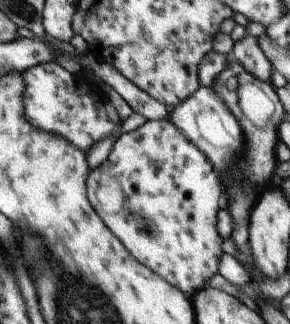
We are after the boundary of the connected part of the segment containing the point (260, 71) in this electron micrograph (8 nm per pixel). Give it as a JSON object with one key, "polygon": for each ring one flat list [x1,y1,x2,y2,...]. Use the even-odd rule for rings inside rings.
{"polygon":[[246,32,242,39,234,41,231,59,238,60,253,76,260,80,260,84,270,84,270,77,274,69,264,55,257,37]]}

